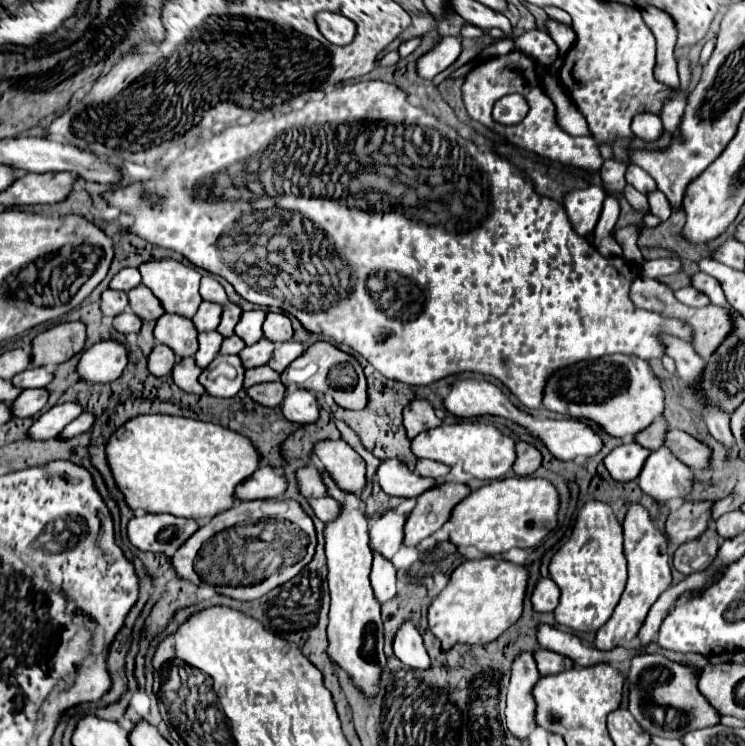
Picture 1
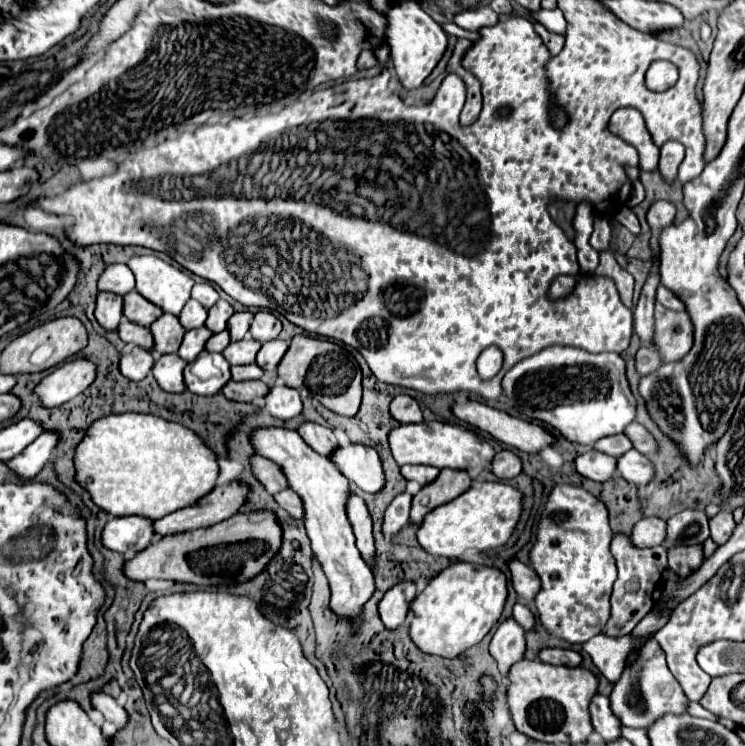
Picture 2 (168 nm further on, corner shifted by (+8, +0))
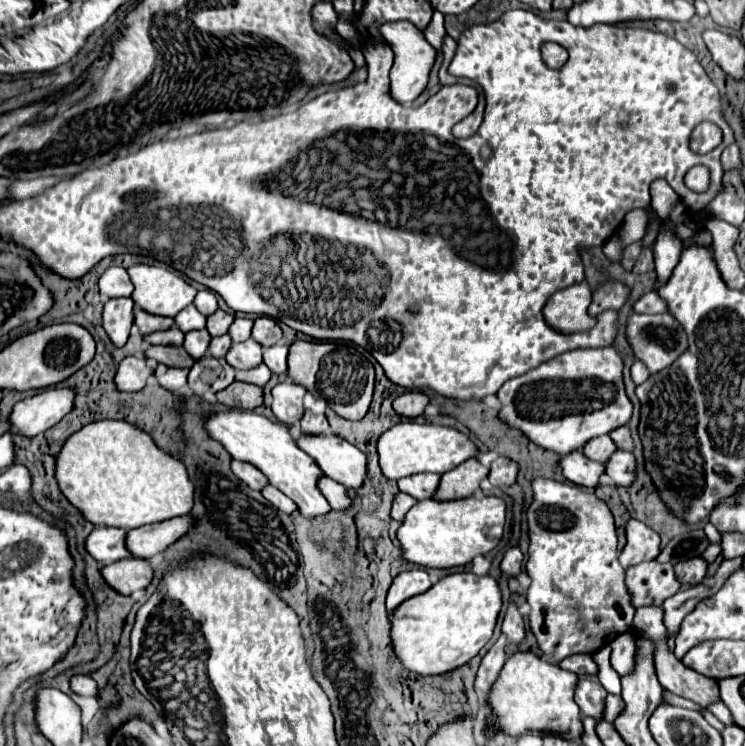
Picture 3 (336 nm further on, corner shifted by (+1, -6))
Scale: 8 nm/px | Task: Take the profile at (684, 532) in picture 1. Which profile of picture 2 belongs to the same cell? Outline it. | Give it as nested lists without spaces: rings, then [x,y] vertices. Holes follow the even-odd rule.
[[[647,517],[641,519],[631,533],[631,541],[637,547],[655,547],[655,545],[663,545],[665,543],[665,529],[667,529],[667,521],[659,519],[659,517]]]

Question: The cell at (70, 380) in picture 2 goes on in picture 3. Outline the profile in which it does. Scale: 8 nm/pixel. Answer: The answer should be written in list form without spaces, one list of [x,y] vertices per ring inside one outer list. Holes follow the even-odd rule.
[[[48,387],[12,407],[10,433],[36,437],[54,427],[74,407],[74,391]]]

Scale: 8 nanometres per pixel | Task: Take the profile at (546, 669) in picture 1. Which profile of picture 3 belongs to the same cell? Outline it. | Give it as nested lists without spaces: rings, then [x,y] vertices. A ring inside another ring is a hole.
[[[570,655],[564,661],[560,661],[560,667],[576,673],[578,677],[582,677],[582,675],[598,675],[598,665],[594,663],[592,655]]]

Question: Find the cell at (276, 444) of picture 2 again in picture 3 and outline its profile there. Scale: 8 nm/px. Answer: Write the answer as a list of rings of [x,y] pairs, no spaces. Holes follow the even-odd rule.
[[[218,411],[212,415],[206,415],[204,427],[210,437],[214,437],[218,443],[224,445],[224,449],[240,461],[248,461],[254,467],[258,467],[270,481],[270,485],[276,485],[284,495],[288,495],[304,517],[316,517],[330,511],[328,501],[324,495],[320,495],[316,481],[322,477],[322,469],[312,461],[310,455],[306,455],[294,441],[294,437],[288,433],[288,427],[282,423],[272,423],[264,415],[258,415],[254,411]]]

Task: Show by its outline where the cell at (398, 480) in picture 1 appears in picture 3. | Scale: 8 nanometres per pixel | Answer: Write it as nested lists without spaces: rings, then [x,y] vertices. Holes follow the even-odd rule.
[[[300,433],[296,437],[296,443],[302,447],[302,451],[306,451],[318,467],[324,469],[324,475],[342,483],[344,487],[360,487],[364,483],[366,477],[366,455],[356,449],[352,443],[336,437],[336,435],[304,435]]]

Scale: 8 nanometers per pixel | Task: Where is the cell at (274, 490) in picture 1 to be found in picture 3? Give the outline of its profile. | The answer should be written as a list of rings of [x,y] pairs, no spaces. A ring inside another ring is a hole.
[[[186,515],[168,519],[154,525],[144,525],[126,531],[126,547],[132,557],[150,559],[154,555],[160,555],[170,543],[174,543],[178,537],[182,537],[192,527],[192,519]]]

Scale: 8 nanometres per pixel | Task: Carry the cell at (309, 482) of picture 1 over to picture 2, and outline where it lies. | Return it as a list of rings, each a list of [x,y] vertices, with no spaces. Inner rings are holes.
[[[255,455],[251,459],[251,465],[253,465],[253,473],[257,475],[257,479],[265,485],[265,489],[275,495],[279,493],[279,489],[287,489],[287,481],[285,481],[285,473],[281,473],[281,467],[275,463],[275,461],[269,461],[265,457],[259,457]]]

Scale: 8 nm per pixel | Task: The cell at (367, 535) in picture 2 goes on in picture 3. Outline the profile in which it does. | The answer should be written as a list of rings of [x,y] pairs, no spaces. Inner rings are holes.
[[[320,477],[318,487],[320,487],[320,493],[328,499],[332,509],[346,509],[346,507],[350,507],[352,501],[350,501],[344,485],[340,485],[340,483],[336,483],[336,481],[328,479],[328,477]]]

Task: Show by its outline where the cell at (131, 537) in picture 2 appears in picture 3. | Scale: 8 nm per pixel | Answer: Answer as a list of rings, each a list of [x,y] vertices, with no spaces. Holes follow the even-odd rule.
[[[98,527],[98,529],[94,529],[86,537],[84,547],[102,565],[120,561],[120,559],[130,555],[128,549],[126,549],[126,531],[116,529],[116,527]]]

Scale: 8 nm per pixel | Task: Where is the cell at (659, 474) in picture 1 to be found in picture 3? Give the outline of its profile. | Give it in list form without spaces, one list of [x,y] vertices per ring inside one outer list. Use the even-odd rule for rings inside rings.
[[[616,451],[608,463],[604,463],[604,473],[622,487],[628,487],[634,481],[634,455],[630,451]]]

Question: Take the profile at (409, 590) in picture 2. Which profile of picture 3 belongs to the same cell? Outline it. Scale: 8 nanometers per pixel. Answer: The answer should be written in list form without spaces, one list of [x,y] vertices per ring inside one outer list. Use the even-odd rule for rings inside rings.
[[[412,569],[412,571],[404,571],[404,573],[396,575],[396,579],[392,581],[392,587],[388,589],[388,597],[386,597],[388,613],[392,613],[408,597],[424,593],[430,587],[432,587],[430,577],[422,569]]]

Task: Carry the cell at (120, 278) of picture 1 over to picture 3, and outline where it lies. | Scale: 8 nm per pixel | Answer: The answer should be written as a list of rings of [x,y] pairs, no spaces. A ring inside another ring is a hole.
[[[108,267],[102,273],[98,285],[100,285],[100,295],[104,295],[108,299],[112,299],[112,297],[130,297],[132,287],[134,287],[128,273],[126,273],[126,269],[122,269],[122,267]]]

